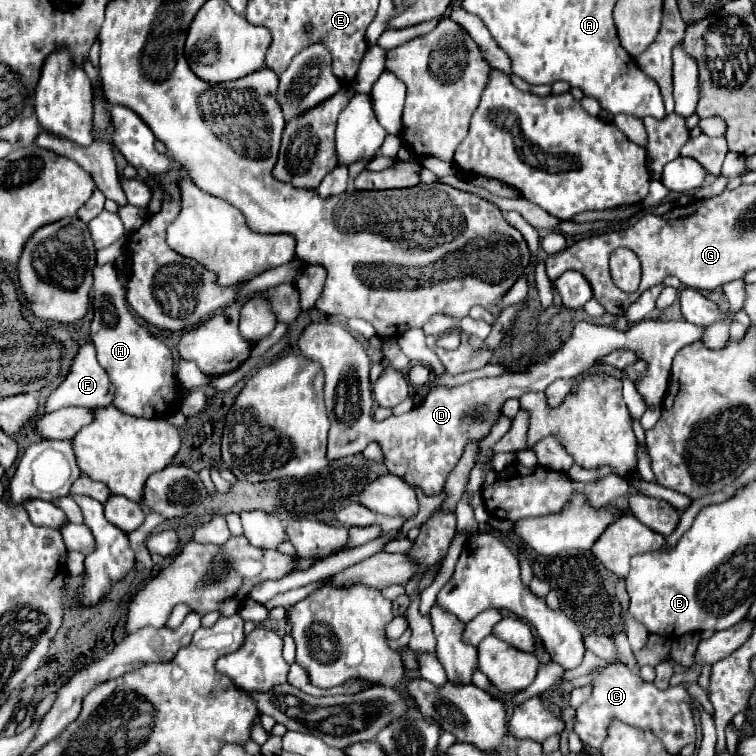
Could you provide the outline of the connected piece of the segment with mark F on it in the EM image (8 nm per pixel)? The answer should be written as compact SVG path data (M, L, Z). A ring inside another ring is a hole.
M90 342L82 344L78 354L72 360L72 366L64 378L64 382L46 398L44 402L44 412L56 412L60 408L68 408L68 406L76 406L76 408L94 408L94 406L108 406L112 404L112 396L114 396L114 388L110 384L108 374L104 372L104 368L98 364L96 360L96 352L94 346Z

